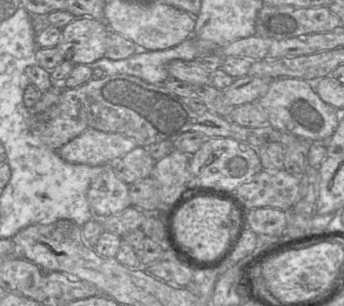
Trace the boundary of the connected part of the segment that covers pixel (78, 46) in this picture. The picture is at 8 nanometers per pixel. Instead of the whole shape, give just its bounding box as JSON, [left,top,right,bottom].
[56,17,109,65]

